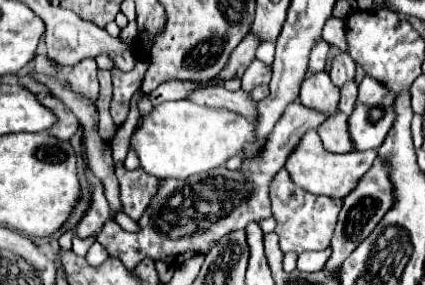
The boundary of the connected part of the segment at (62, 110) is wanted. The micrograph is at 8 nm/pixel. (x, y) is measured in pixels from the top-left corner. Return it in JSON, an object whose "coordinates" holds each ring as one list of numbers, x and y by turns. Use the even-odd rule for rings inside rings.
{"coordinates":[[45,96,41,102,59,118,57,124,51,126,47,132,59,140,71,140,71,136,79,130,79,120,73,116,73,112,55,96]]}

